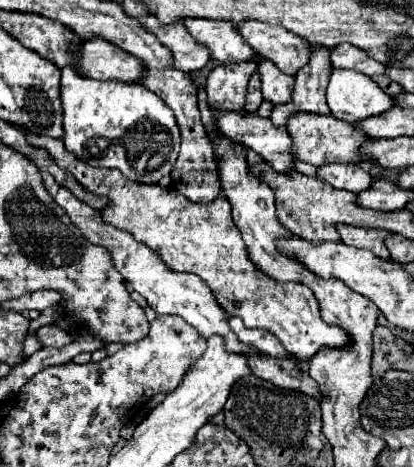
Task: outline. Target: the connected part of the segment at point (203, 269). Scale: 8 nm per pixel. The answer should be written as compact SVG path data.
M22 129L28 143L44 147L60 165L68 169L76 181L90 193L106 197L108 205L100 211L102 219L118 229L126 229L140 243L154 249L172 271L186 271L198 275L212 289L216 301L228 315L236 315L246 327L260 327L276 335L282 345L298 357L298 361L310 361L310 357L322 347L342 347L348 343L348 335L340 327L326 325L320 319L318 299L310 287L302 283L278 283L268 279L250 261L248 249L240 237L238 227L232 223L230 203L224 195L218 195L212 203L192 203L172 187L134 183L124 179L118 169L92 167L76 155L68 153L62 139L48 135L34 135Z

